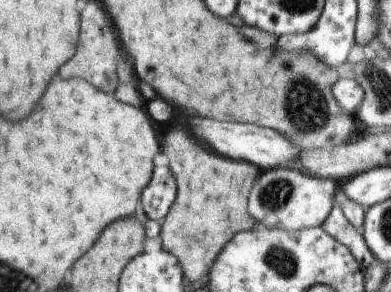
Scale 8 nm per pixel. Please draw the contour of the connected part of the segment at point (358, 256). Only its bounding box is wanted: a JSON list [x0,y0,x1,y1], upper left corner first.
[321,199,375,268]

